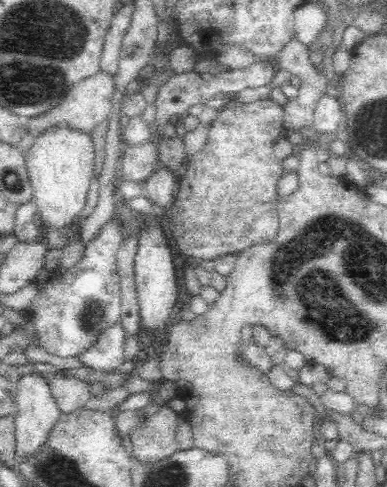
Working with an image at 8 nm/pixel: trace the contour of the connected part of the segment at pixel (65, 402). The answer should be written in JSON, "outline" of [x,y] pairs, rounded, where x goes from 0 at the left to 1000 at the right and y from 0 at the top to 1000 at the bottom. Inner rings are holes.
{"outline":[[[127,772],[127,786],[160,850],[222,832],[243,815],[233,791],[196,774]]]}

